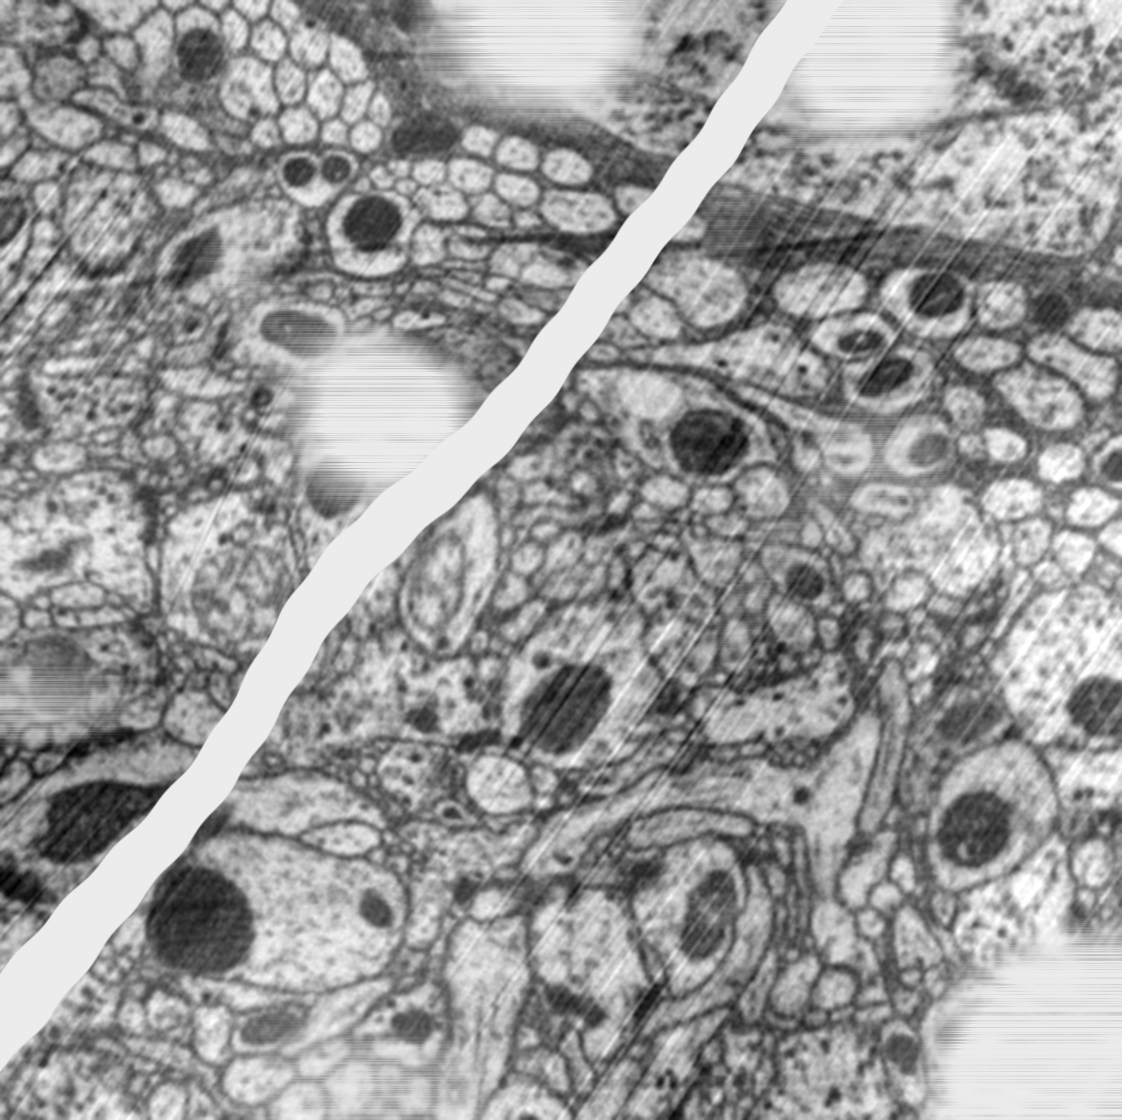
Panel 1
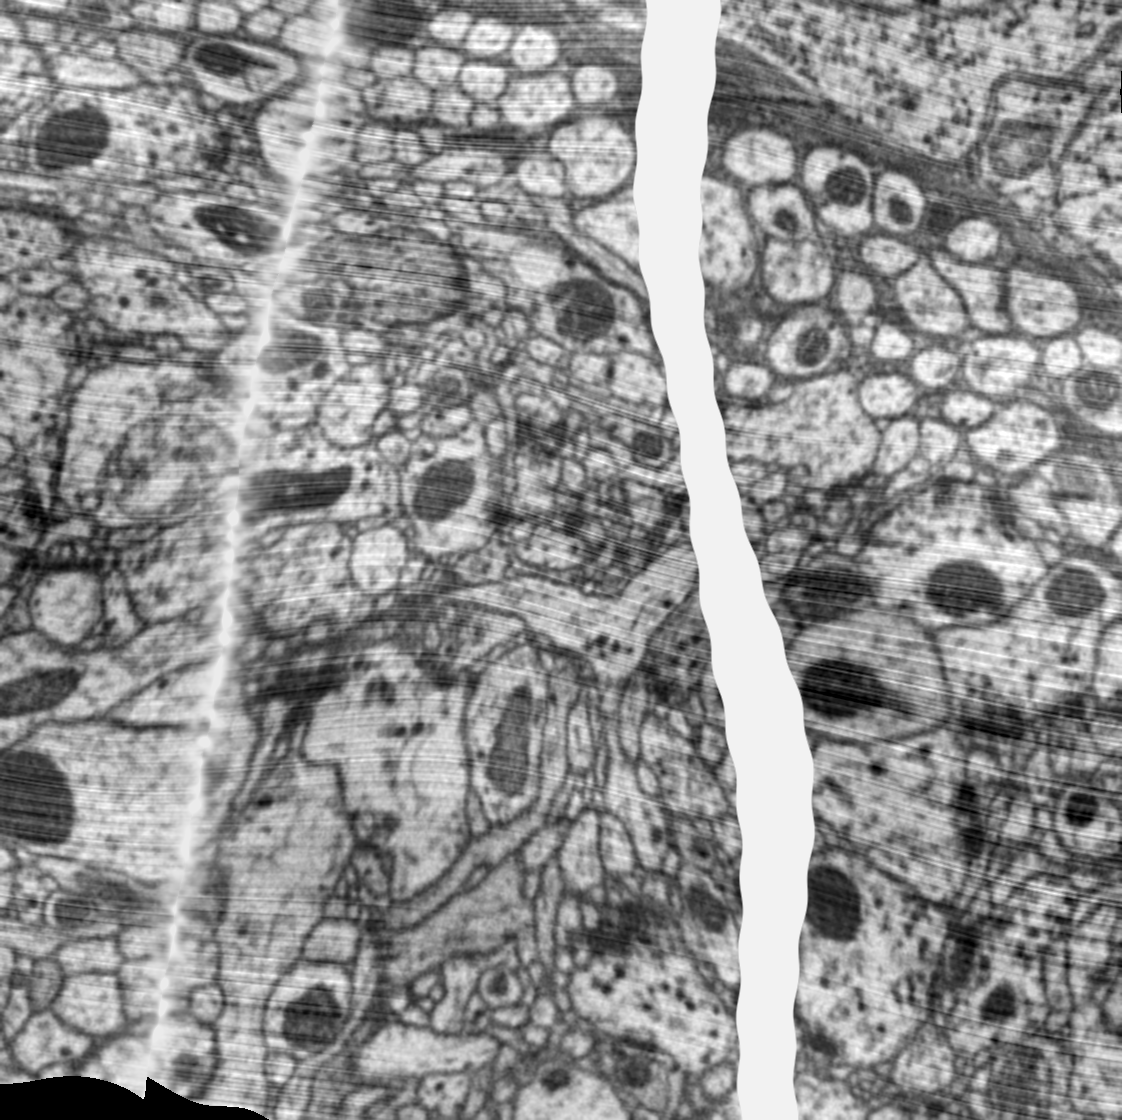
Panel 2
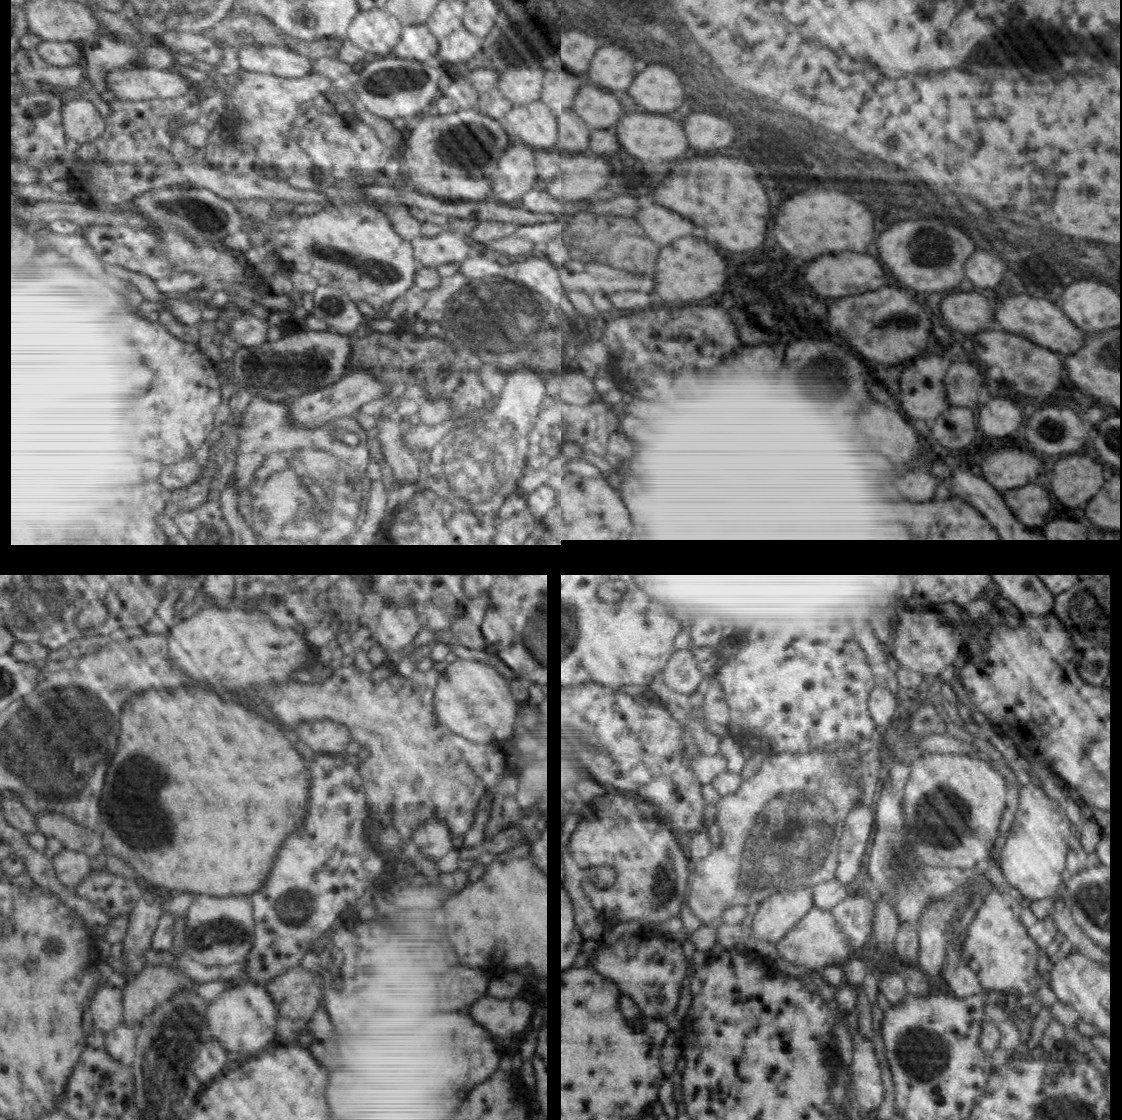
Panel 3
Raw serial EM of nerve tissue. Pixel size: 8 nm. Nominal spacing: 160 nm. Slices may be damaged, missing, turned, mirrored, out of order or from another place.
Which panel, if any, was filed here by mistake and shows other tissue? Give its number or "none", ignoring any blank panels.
none

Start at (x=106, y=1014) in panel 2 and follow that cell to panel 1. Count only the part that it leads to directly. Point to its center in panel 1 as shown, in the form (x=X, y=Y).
(x=299, y=1110)

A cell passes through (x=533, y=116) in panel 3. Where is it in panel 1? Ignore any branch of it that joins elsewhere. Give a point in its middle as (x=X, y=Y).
(x=443, y=204)

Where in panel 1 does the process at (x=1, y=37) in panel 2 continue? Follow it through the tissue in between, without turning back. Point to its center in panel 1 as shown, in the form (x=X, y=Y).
(x=109, y=153)

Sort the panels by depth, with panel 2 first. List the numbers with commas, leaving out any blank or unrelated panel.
2, 1, 3

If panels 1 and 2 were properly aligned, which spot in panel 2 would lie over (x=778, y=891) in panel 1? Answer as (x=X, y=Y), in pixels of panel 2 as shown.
(x=567, y=704)

